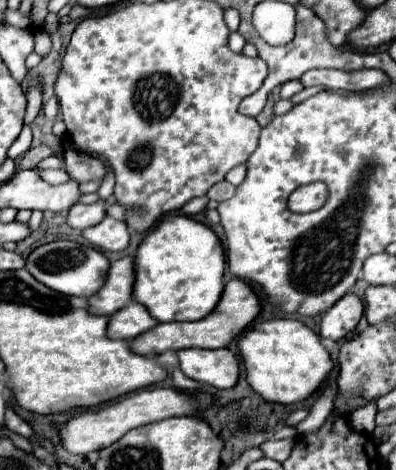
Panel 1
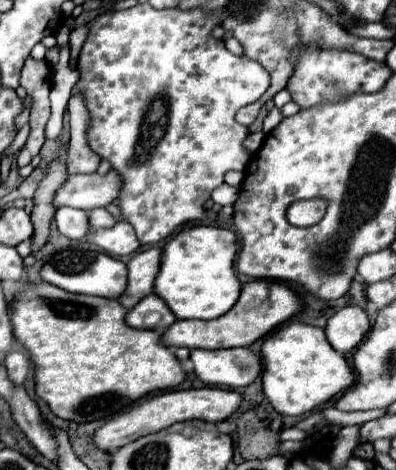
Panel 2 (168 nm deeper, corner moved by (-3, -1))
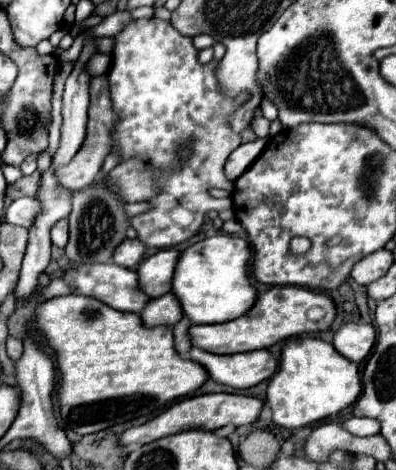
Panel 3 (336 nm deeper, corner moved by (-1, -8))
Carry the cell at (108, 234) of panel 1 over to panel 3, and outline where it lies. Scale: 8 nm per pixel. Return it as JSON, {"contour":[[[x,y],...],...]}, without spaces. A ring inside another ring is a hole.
{"contour":[[[125,240],[123,244],[117,246],[115,254],[113,254],[113,262],[123,266],[123,268],[137,268],[137,264],[143,260],[145,254],[145,244],[141,244],[141,240]]]}

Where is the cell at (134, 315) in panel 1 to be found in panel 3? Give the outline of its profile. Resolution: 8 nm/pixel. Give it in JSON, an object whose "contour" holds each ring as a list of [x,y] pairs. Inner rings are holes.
{"contour":[[[167,292],[161,298],[155,298],[141,312],[141,318],[147,326],[157,326],[157,324],[175,326],[181,320],[181,316],[183,316],[183,308],[173,292]]]}

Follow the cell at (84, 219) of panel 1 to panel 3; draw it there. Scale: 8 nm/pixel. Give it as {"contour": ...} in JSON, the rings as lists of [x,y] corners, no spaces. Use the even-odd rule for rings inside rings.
{"contour":[[[59,220],[57,224],[53,224],[53,228],[51,228],[51,242],[53,242],[55,246],[59,246],[59,248],[65,248],[67,238],[69,238],[67,220]]]}

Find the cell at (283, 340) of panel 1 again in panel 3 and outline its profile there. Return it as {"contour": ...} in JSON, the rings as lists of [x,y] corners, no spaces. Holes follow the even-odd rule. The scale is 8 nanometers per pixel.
{"contour":[[[291,338],[279,360],[279,368],[267,386],[267,404],[273,410],[273,422],[287,430],[315,424],[327,416],[351,406],[361,394],[359,366],[343,358],[329,342],[321,338]]]}

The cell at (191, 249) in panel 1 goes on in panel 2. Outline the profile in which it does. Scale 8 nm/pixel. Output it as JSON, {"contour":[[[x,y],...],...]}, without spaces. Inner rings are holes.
{"contour":[[[215,225],[185,227],[161,249],[161,267],[155,279],[155,295],[161,297],[177,319],[215,319],[227,313],[241,291],[233,261],[237,253],[235,233]]]}

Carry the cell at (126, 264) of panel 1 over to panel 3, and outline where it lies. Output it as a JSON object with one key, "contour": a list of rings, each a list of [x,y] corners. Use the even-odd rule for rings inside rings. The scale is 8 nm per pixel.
{"contour":[[[169,248],[169,250],[159,250],[157,254],[145,258],[139,264],[137,268],[139,284],[147,296],[159,298],[171,290],[171,280],[173,280],[173,272],[179,262],[179,256],[181,256],[179,250]]]}

